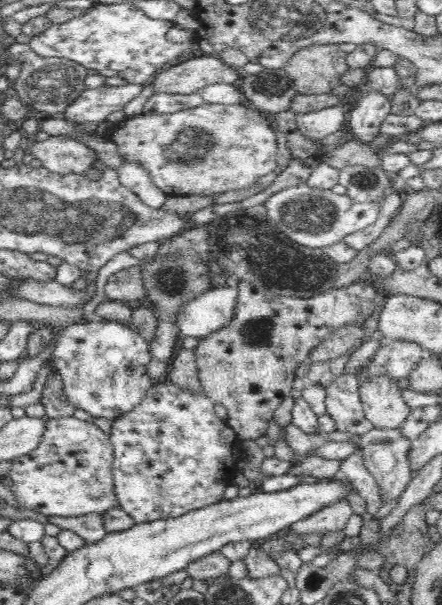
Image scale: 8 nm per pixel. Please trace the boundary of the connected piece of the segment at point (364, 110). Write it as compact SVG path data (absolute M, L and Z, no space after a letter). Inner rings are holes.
M378 92L370 93L348 113L346 126L349 139L369 145L380 135L382 123L391 114L391 101Z

